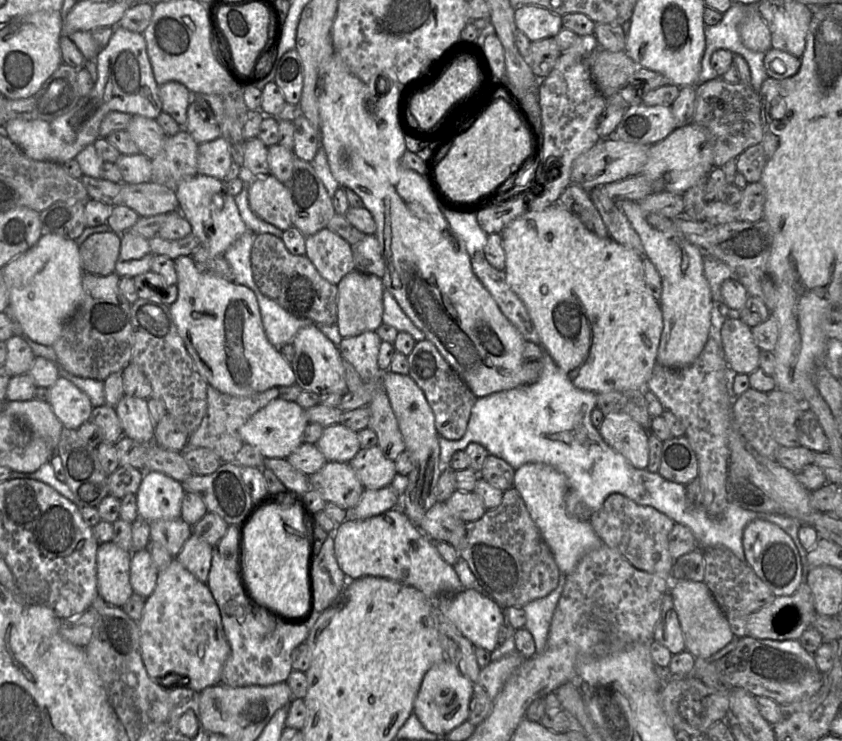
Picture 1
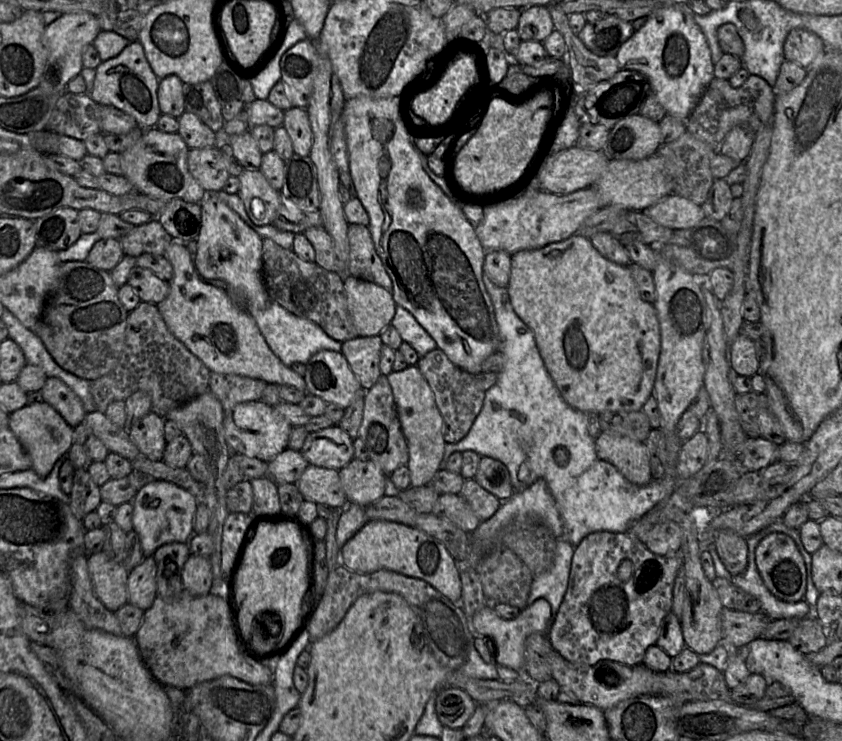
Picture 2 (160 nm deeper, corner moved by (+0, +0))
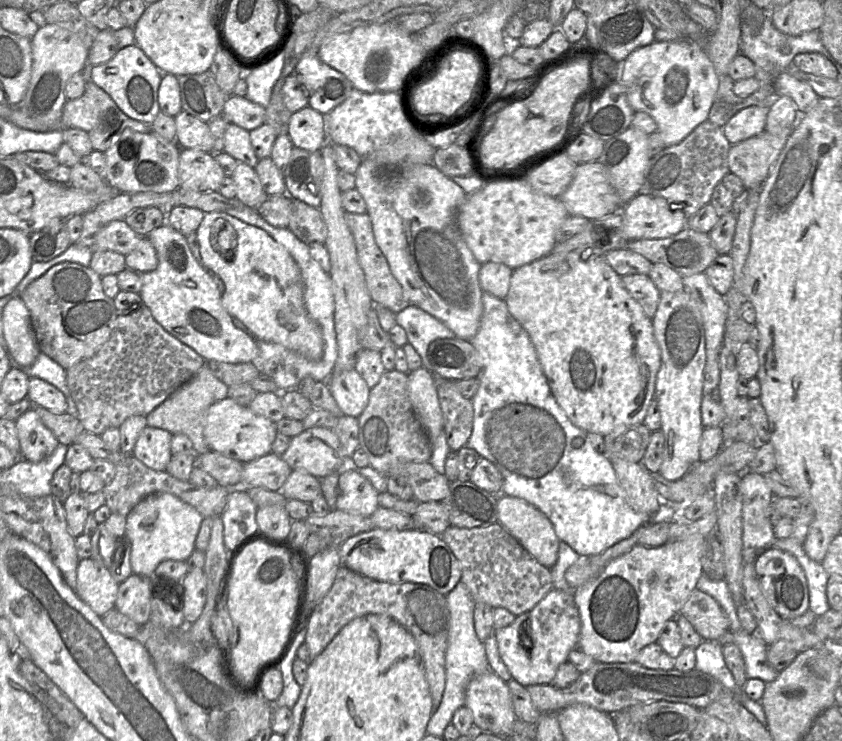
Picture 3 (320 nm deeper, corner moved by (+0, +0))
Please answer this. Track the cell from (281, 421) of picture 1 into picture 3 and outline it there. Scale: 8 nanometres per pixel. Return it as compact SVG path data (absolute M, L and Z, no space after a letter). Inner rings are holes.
M228 397L212 404L205 414L203 435L209 450L242 463L269 454L277 434L274 422L253 413L248 407L241 406Z

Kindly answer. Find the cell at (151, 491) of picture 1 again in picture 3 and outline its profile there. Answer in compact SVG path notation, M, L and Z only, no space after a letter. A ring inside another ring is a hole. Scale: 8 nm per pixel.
M156 493L142 499L126 516L125 536L131 542L132 573L152 578L162 561L186 561L195 549L203 518L193 506L169 493Z

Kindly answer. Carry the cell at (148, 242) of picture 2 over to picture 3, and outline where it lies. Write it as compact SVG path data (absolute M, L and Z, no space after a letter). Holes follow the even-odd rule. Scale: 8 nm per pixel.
M115 220L102 227L94 245L94 250L110 250L127 255L134 250L142 237L125 220Z

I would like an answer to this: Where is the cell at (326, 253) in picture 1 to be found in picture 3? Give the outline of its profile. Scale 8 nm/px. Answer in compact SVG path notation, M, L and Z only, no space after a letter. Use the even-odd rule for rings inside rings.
M293 199L293 213L288 228L298 239L306 244L325 243L327 229L319 208Z

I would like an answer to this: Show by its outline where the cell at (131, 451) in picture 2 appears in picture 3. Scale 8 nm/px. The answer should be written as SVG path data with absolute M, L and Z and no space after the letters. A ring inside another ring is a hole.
M35 407L43 424L54 434L60 444L69 446L76 437L85 431L79 419L71 414L54 414L53 412L42 408Z

